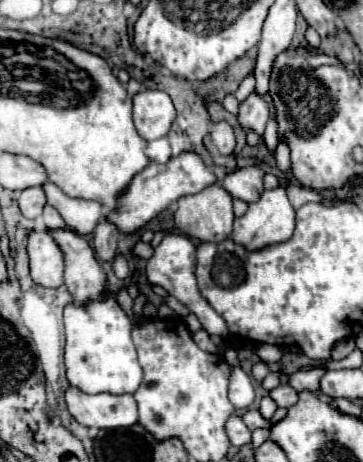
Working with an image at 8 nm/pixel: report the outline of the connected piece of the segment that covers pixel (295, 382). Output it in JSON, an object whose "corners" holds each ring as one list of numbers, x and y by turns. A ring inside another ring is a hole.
{"corners":[[311,370,311,372,293,372,289,376,289,386,293,386,295,390,313,390,321,401,330,404,333,400,331,397,321,394,319,390,319,378,325,370]]}

